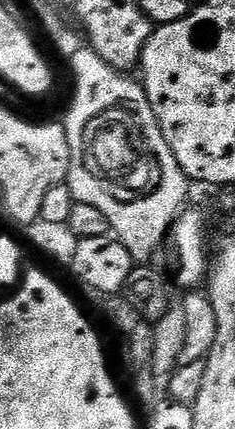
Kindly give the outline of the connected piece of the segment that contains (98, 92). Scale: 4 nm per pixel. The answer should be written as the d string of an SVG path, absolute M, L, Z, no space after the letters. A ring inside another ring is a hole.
M80 46L77 54L69 58L71 72L75 75L75 97L71 100L71 109L67 112L65 127L69 146L71 147L71 165L67 171L65 181L71 187L71 193L77 204L97 206L105 218L109 218L112 233L129 250L129 254L136 262L147 262L151 255L165 244L164 237L171 231L171 226L184 211L187 200L187 175L181 170L177 158L173 158L173 150L169 150L169 142L161 134L161 126L157 126L157 118L153 110L147 111L147 124L149 124L149 140L141 136L145 128L135 118L135 112L127 112L123 126L119 124L119 110L117 104L111 104L109 111L108 100L113 98L135 98L143 100L147 95L142 83L131 81L130 75L117 72L105 63L90 46ZM82 156L157 156L161 160L161 198L159 202L143 202L137 206L123 206L114 197L103 193L94 185L90 176L87 176L86 165L82 165Z

